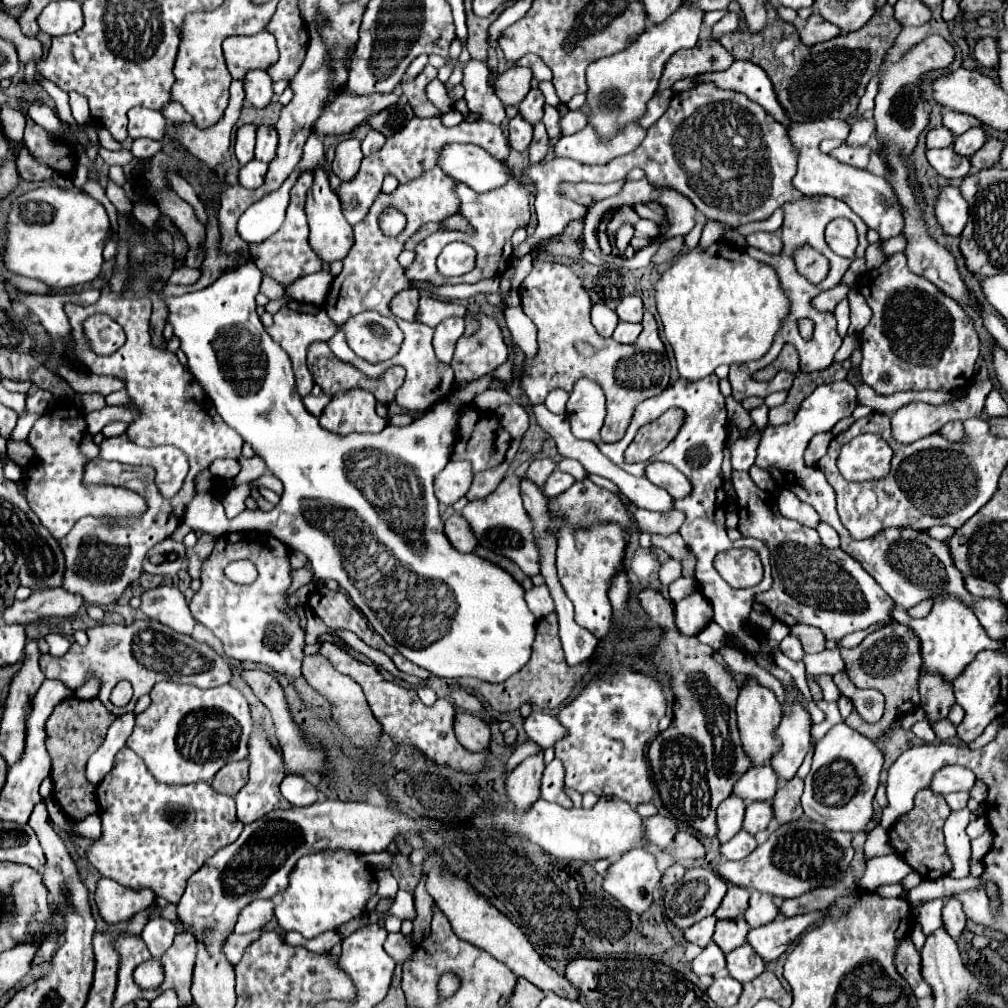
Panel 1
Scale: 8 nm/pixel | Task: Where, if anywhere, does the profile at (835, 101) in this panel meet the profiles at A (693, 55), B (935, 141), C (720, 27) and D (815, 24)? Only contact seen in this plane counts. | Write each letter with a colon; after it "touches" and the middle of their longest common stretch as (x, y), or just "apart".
A: touches (726, 49)
B: apart
C: touches (727, 32)
D: touches (816, 43)

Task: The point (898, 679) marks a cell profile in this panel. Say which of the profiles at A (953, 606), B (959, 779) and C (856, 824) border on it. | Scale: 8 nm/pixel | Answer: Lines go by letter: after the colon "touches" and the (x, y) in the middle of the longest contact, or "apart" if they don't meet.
A: touches (918, 638)
B: apart
C: touches (859, 732)

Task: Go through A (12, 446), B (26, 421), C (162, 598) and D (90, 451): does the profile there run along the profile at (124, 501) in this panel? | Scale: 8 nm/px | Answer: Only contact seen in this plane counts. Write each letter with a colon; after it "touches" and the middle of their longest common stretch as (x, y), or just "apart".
A: touches (33, 453)
B: touches (32, 425)
C: apart
D: touches (81, 449)

